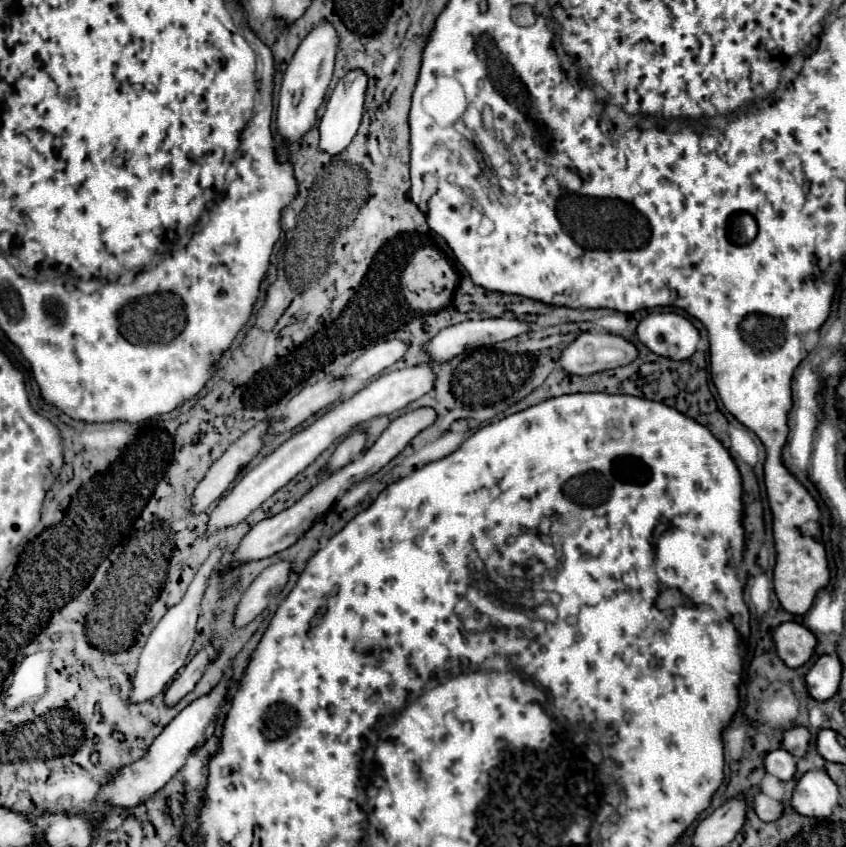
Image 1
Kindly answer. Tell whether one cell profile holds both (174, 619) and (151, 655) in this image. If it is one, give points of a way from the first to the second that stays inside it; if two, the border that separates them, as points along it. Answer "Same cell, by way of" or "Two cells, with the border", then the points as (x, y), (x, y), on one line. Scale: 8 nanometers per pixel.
Same cell, by way of (159, 637)

